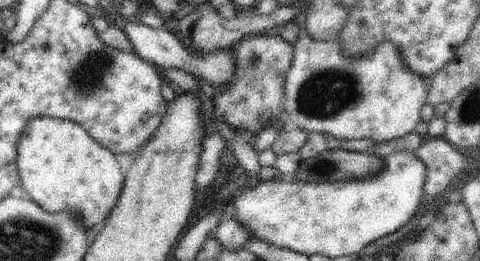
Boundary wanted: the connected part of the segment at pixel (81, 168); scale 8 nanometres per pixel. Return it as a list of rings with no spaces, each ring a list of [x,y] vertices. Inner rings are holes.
[[[39,116],[28,121],[22,135],[16,141],[16,170],[20,179],[23,197],[37,202],[45,211],[55,213],[75,210],[91,229],[105,219],[105,215],[116,206],[124,185],[125,174],[115,160],[114,153],[101,147],[90,135],[73,120]]]

